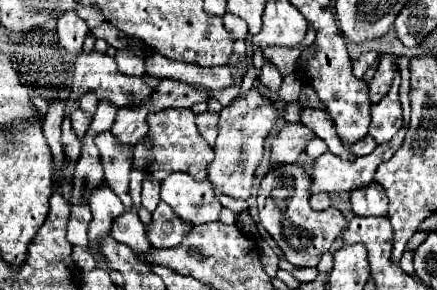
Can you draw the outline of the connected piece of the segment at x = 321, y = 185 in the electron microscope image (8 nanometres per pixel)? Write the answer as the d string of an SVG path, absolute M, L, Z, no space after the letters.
M401 128L393 140L377 144L377 148L367 154L367 156L359 156L355 160L343 160L331 152L325 152L323 156L319 156L313 164L313 172L309 172L313 184L311 184L311 192L343 192L343 190L353 190L359 186L367 186L369 182L373 182L375 170L381 162L389 160L397 148L403 144L405 138L405 130Z

